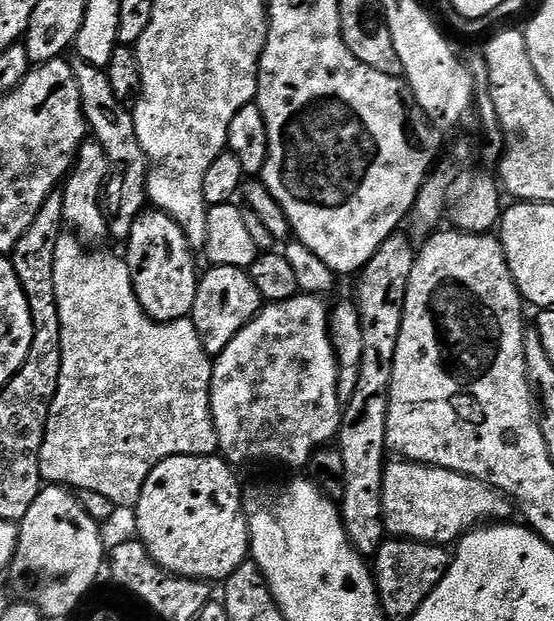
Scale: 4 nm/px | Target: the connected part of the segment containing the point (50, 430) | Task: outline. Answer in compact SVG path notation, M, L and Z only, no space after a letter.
M64 231L60 239L56 239L56 259L52 263L52 283L56 283L56 307L60 315L60 351L62 358L58 360L60 379L56 387L56 395L52 399L52 407L46 424L44 443L40 447L40 471L43 482L65 485L74 491L87 489L96 491L112 499L115 507L133 507L138 504L140 491L148 479L148 475L169 457L188 455L189 457L209 457L219 452L218 436L214 426L214 418L210 415L210 384L214 374L214 363L211 354L204 351L200 335L196 335L194 322L154 321L140 307L140 299L136 299L136 291L132 287L132 275L128 271L128 263L118 254L93 253L82 238L73 232Z

